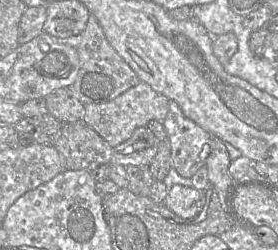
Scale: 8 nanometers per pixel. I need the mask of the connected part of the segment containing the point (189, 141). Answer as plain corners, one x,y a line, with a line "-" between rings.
169,100
169,110
162,123
170,141
171,167
181,176
192,178
205,166
213,136
185,117
175,101

